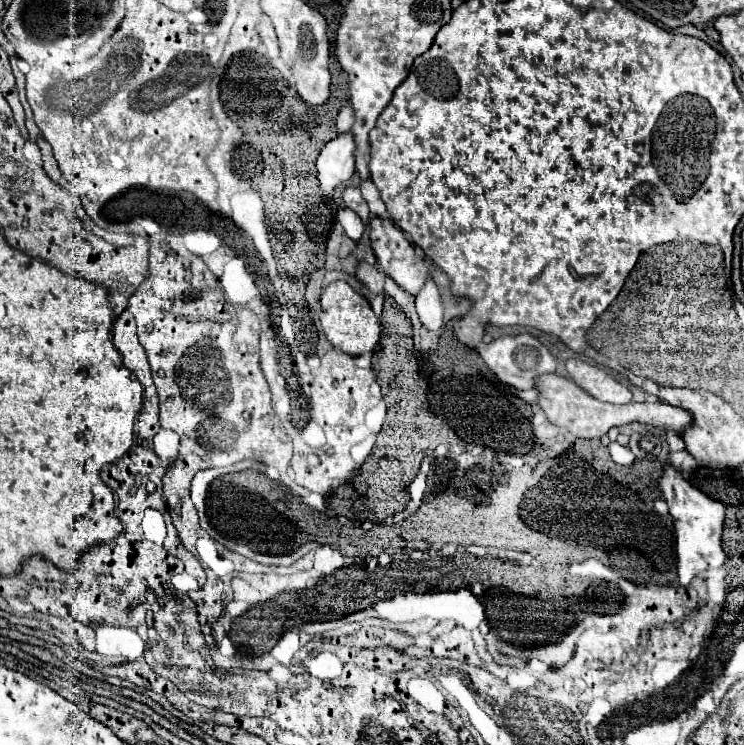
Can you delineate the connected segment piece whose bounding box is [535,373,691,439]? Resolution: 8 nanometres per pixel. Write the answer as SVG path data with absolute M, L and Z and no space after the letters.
M545 373L545 375L535 377L535 389L539 393L537 403L545 411L547 421L557 427L565 427L567 431L571 431L575 437L581 437L581 439L599 439L611 427L621 427L631 421L641 421L641 423L663 427L663 429L669 427L677 433L681 433L685 427L691 425L689 413L685 413L679 407L671 407L661 401L659 403L625 403L625 405L603 403L603 401L589 397L581 387L573 385L573 381L559 377L555 373Z

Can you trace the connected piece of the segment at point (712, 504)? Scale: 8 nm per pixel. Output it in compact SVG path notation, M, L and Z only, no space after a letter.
M686 450L672 452L669 457L669 467L665 469L665 475L659 479L661 493L669 505L669 513L675 521L675 533L677 533L677 569L679 569L679 583L687 587L693 577L697 577L701 571L707 571L711 567L721 567L725 561L725 553L721 547L721 529L725 521L725 505L721 501L709 499L703 491L693 487L689 481L681 477L681 472L695 471L698 467L695 458Z

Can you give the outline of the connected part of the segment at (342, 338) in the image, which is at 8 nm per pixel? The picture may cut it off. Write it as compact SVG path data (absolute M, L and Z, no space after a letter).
M335 281L329 283L321 295L321 327L325 331L327 341L347 353L347 355L363 355L367 351L373 351L373 347L379 341L379 333L381 333L381 325L369 305L369 301L359 295L349 283L345 281Z

